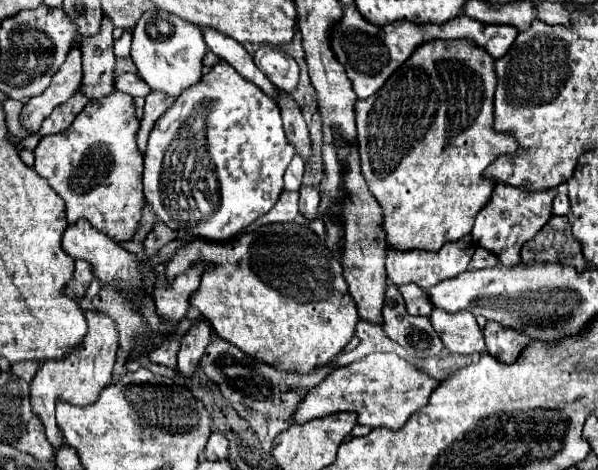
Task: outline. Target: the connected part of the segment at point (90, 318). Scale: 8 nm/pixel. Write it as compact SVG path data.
M85 310L85 318L89 324L85 340L77 348L73 348L73 352L69 352L69 356L65 356L65 360L45 360L39 366L39 370L31 382L33 412L41 418L43 426L45 426L47 440L55 448L59 448L63 444L63 436L57 428L55 414L53 414L55 402L61 398L61 400L67 400L69 404L75 404L75 406L93 404L99 398L101 390L105 386L109 386L111 378L113 378L115 354L119 348L119 332L115 328L115 322L111 316L107 316L103 312L95 312L95 310Z

